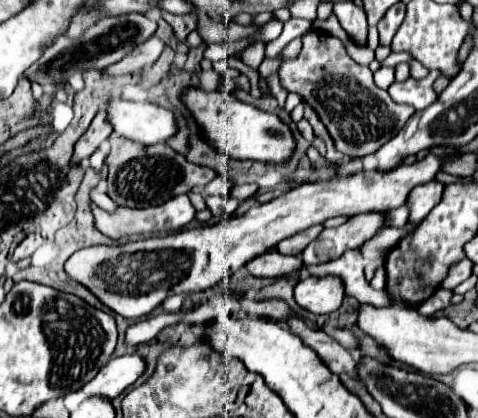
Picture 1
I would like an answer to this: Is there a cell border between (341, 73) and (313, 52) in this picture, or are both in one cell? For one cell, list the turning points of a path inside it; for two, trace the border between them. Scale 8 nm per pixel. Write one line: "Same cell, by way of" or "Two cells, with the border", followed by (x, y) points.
Same cell, by way of (329, 55)

